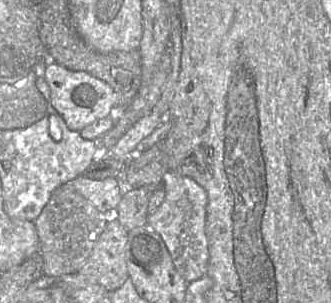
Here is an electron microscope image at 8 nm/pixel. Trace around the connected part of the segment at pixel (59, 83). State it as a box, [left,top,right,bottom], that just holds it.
[44,62,116,132]

